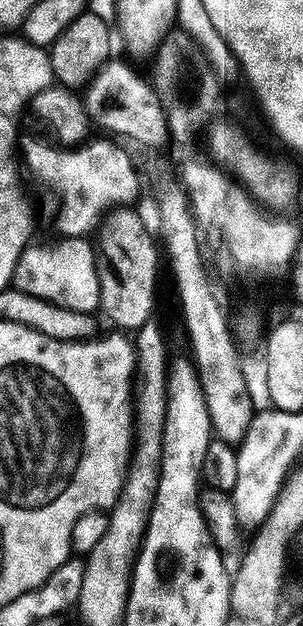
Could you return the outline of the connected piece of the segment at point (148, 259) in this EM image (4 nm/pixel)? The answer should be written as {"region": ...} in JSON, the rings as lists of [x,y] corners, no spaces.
{"region":[[[129,205],[114,206],[106,210],[96,228],[100,310],[130,332],[139,330],[153,317],[158,272],[156,246],[136,210]]]}

